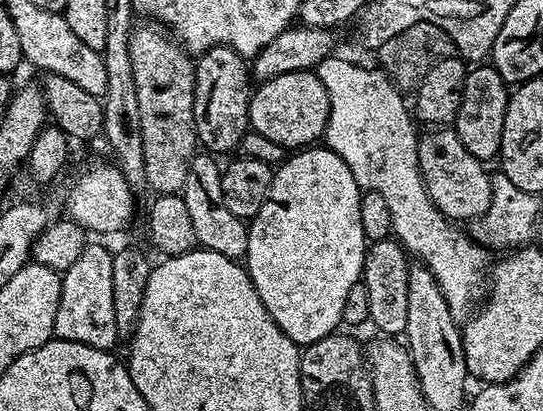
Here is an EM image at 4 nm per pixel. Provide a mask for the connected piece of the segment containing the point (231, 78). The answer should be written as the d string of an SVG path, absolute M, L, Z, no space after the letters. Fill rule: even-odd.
M212 47L208 51L197 54L194 61L194 126L199 146L211 155L218 153L233 154L237 150L240 139L251 132L250 128L250 95L252 77L248 72L247 58L242 57L232 47Z

